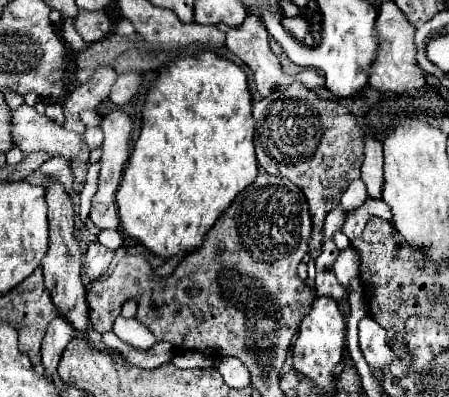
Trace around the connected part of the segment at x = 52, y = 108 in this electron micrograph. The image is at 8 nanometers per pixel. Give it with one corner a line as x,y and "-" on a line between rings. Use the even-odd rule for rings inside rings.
46,103
46,117
54,119
58,125
62,125
62,123
64,123
62,105
60,105
60,103

